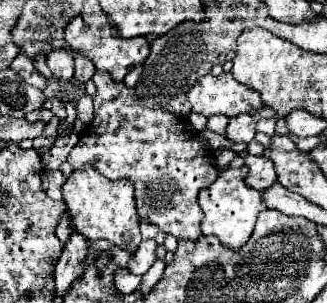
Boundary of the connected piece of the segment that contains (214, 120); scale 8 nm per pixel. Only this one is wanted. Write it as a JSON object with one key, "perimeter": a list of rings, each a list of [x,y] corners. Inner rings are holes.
{"perimeter":[[[212,116],[212,118],[208,118],[208,126],[206,128],[216,132],[216,134],[224,134],[226,126],[228,126],[228,118],[226,116]]]}

